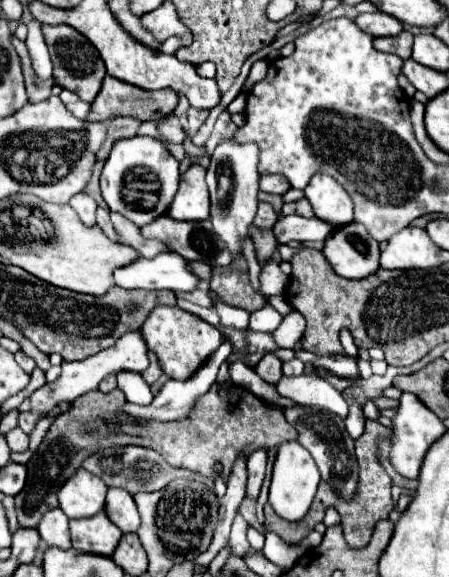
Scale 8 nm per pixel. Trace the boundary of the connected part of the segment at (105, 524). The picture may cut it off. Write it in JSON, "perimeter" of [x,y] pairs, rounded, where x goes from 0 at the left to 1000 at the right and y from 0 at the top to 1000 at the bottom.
{"perimeter":[[[232,886],[205,899],[156,903],[156,927],[165,951],[241,965],[272,934],[272,920],[236,896]]]}

